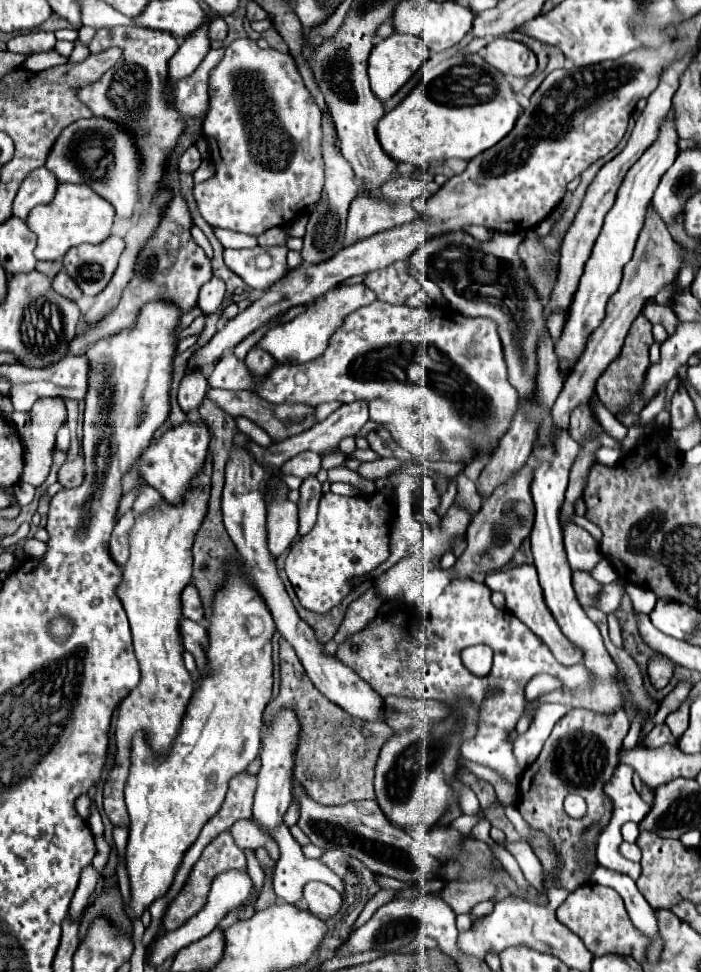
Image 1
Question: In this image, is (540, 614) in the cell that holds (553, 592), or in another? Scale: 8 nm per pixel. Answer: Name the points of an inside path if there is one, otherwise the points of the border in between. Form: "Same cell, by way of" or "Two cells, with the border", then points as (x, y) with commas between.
Two cells, with the border (533, 564), (536, 566), (539, 582), (543, 589), (544, 601), (548, 609), (552, 612), (562, 633), (584, 652), (583, 663)

